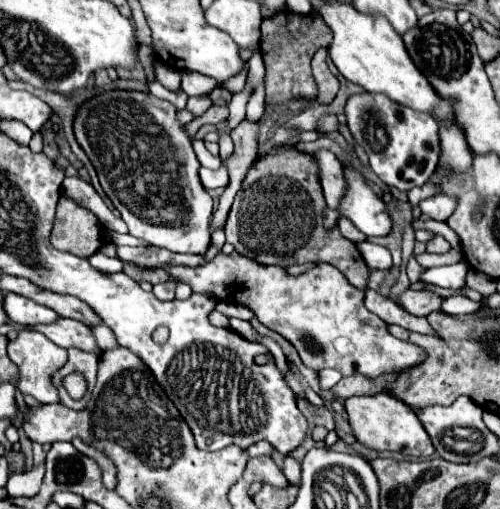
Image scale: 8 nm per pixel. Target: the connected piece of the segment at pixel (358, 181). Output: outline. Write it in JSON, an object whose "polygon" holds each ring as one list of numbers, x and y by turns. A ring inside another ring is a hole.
{"polygon":[[344,165,346,195,340,199,338,211,324,209,324,229,330,231,342,217,350,219,366,237,386,237,392,231,392,219,386,203,366,183,362,171]]}

